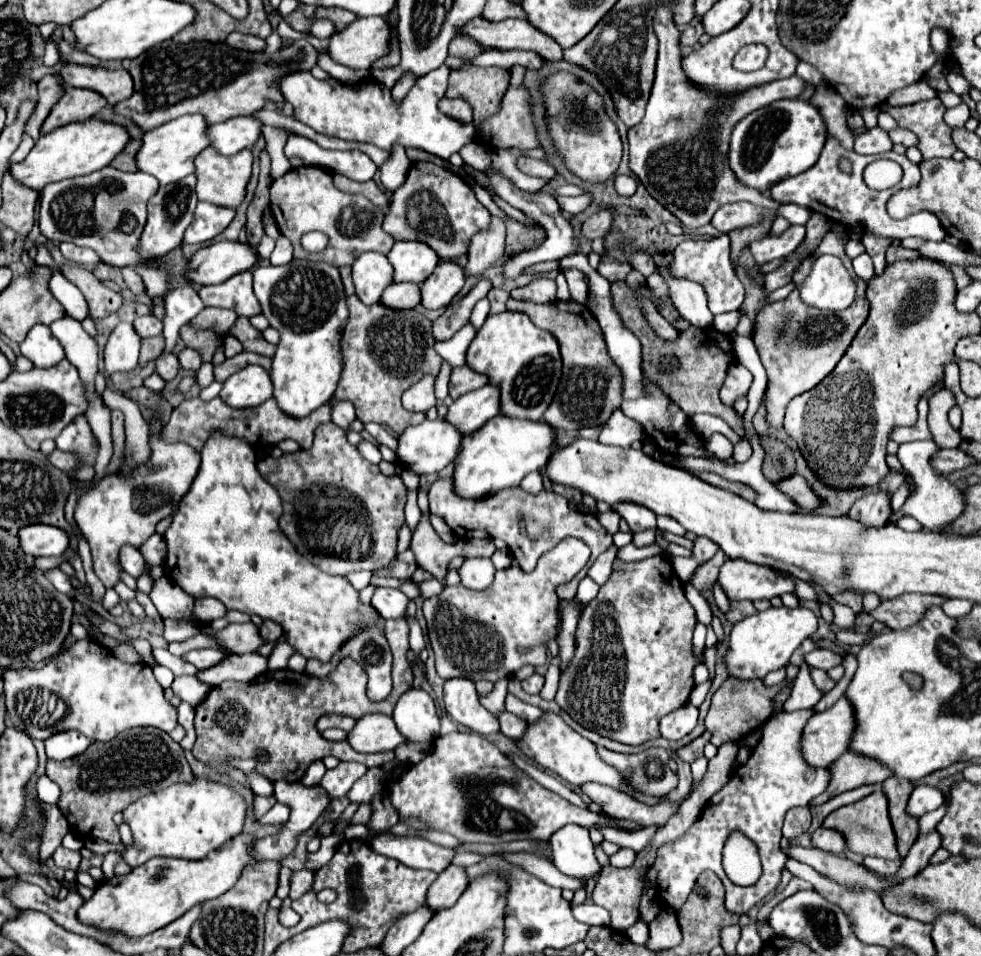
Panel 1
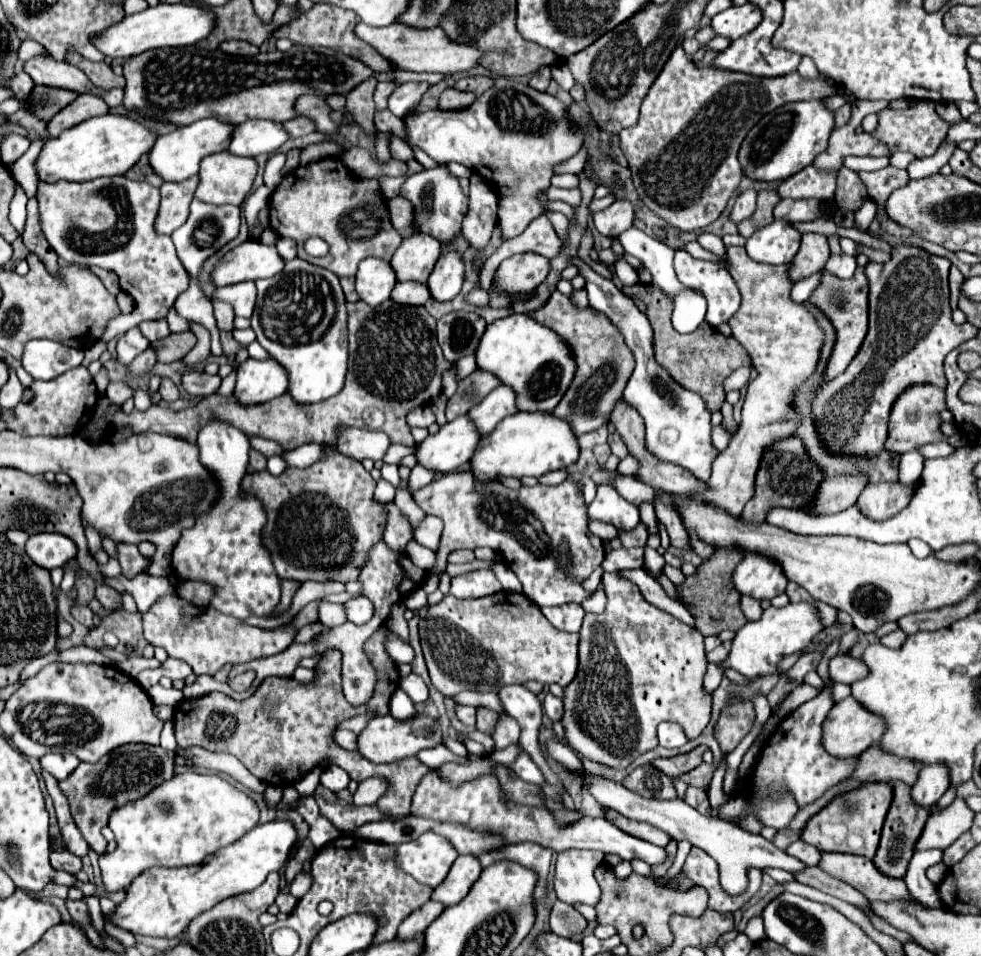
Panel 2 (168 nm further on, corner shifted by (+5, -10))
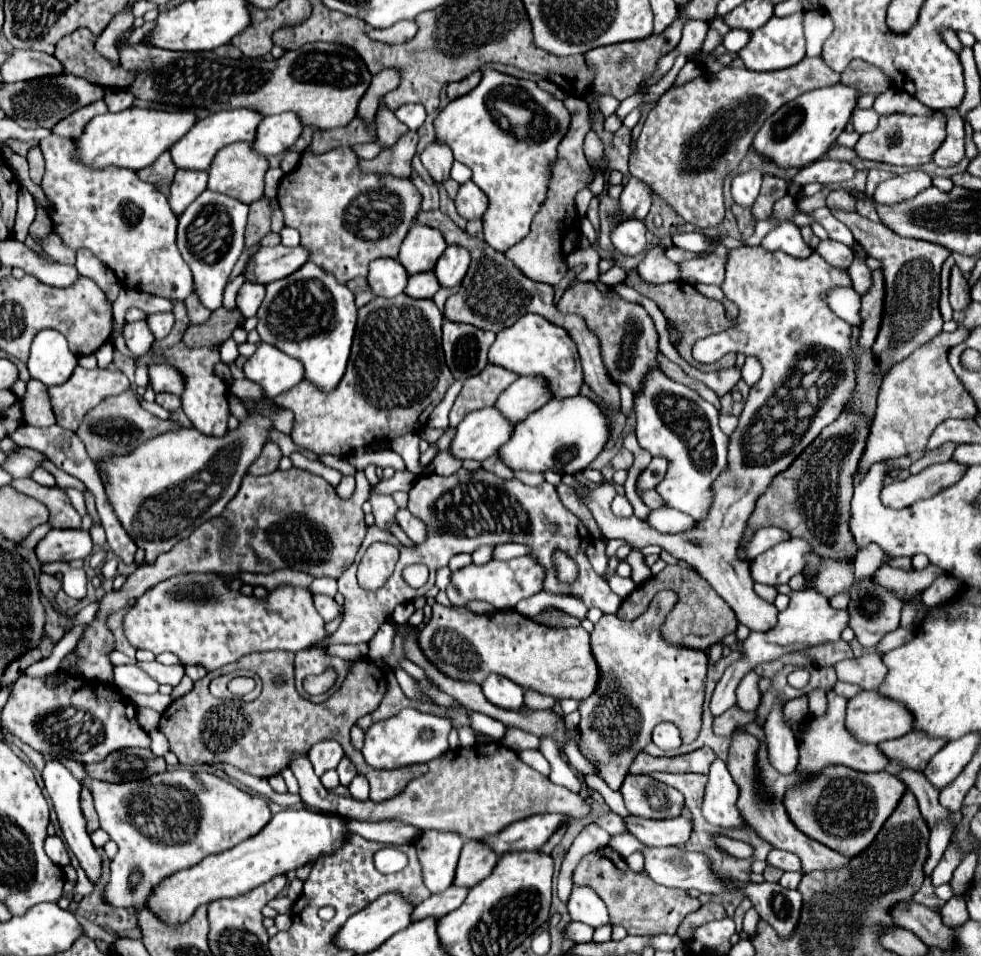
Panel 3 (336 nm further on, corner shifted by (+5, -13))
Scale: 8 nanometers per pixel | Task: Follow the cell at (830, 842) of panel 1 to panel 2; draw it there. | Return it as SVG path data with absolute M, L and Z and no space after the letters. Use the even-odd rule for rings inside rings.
M796 840L794 844L790 844L784 852L794 856L794 858L798 858L806 866L816 866L818 860L820 860L820 850L810 846L810 844L806 844L806 842L802 842L802 840Z

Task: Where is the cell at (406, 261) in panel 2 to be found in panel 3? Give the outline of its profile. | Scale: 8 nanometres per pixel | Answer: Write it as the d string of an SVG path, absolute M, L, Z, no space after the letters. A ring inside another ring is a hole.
M412 225L400 247L398 261L402 263L408 275L432 271L444 249L446 241L442 241L442 235L438 235L436 229Z

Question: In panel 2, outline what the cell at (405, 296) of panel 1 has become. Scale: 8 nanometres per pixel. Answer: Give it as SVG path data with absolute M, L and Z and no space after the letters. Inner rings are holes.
M398 282L392 290L392 300L400 304L420 306L426 304L430 298L430 290L422 282Z

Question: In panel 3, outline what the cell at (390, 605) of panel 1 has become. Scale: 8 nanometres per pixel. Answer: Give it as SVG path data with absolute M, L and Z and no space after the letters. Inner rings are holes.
M314 595L314 605L316 605L316 609L324 621L334 621L338 617L344 617L344 611L346 611L344 605L338 605L328 595Z

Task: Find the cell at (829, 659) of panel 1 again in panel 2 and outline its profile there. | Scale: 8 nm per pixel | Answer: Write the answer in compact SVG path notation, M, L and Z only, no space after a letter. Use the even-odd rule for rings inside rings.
M838 654L830 660L830 678L834 682L844 682L844 684L852 684L856 680L866 678L868 670L866 664L860 658L854 658L850 654Z

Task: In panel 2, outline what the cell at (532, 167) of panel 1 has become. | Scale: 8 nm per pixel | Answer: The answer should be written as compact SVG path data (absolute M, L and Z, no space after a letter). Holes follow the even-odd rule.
M556 174L552 178L552 186L558 186L558 188L578 188L580 180L578 180L578 174Z

